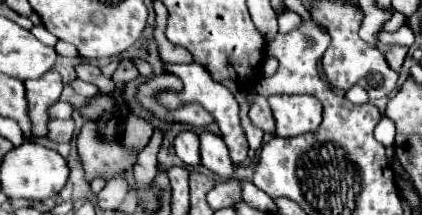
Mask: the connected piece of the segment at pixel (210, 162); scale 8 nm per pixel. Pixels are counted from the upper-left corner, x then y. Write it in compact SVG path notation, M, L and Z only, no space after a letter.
M206 128L200 132L200 158L202 158L202 164L216 176L230 178L234 172L224 140Z

